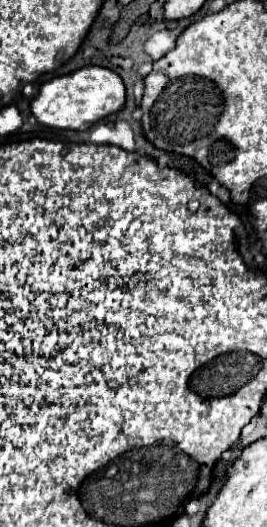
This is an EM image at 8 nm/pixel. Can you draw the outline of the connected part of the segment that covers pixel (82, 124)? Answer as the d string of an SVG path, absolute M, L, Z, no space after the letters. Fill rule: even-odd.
M82 67L70 75L54 77L40 87L38 97L32 99L30 109L32 115L48 127L56 129L74 129L74 131L88 131L100 119L122 111L126 105L126 87L120 75L106 67Z

